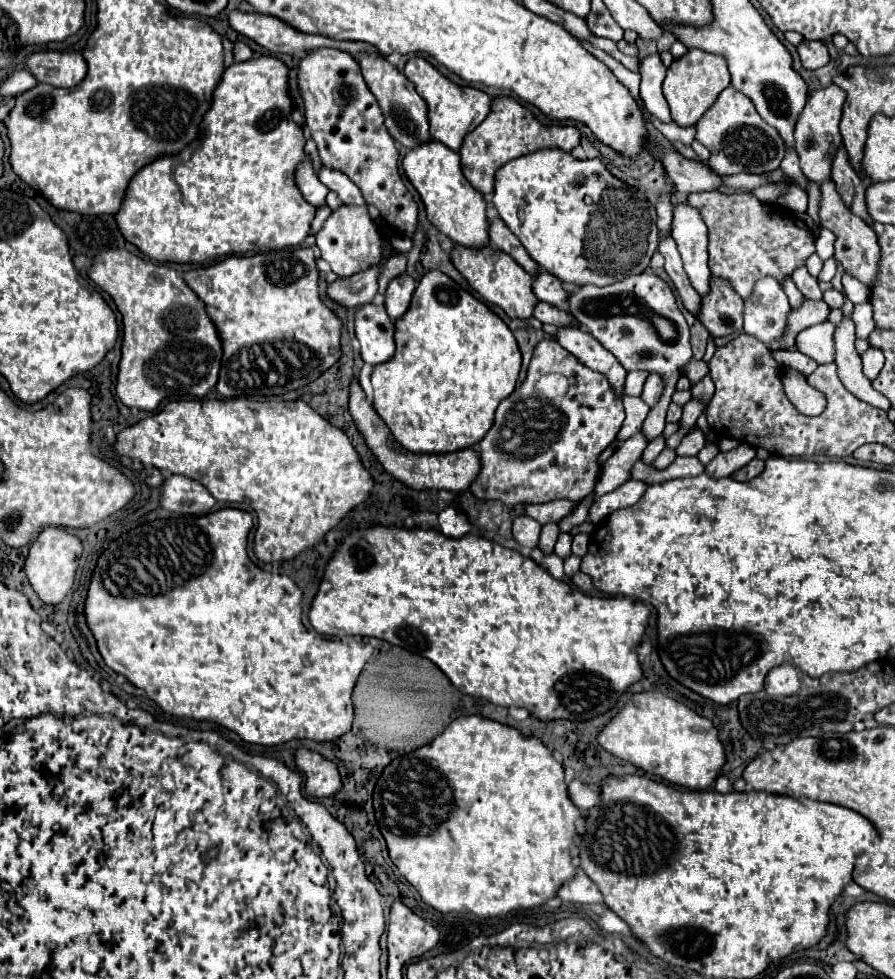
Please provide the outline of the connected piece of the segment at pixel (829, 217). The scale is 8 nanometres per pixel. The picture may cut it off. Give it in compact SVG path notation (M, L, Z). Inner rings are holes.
M825 180L823 184L819 184L821 190L821 200L819 200L819 224L827 230L831 230L835 234L835 258L843 264L845 272L853 274L855 278L859 278L865 286L873 286L875 284L875 276L879 270L879 244L875 238L873 228L859 216L855 216L841 200L841 196L835 190L835 184L831 180Z

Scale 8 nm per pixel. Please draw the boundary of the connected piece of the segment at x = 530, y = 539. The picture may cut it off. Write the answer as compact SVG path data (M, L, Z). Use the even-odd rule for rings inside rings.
M515 516L513 518L513 538L523 548L535 548L539 542L541 524L531 520L529 516Z

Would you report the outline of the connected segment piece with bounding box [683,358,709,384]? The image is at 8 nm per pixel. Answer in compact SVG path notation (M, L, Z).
M691 360L691 364L687 364L687 370L683 370L683 374L687 378L691 378L691 384L695 384L697 380L701 380L705 374L709 374L709 368L703 360Z

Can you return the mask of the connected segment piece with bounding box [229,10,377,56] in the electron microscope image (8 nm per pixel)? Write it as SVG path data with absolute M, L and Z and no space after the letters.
M233 10L229 14L229 24L235 32L247 36L249 40L257 42L259 46L263 46L265 50L273 52L273 54L305 54L309 50L315 50L315 48L323 48L323 46L331 46L331 48L339 48L339 50L345 50L349 52L351 56L357 56L359 52L377 52L371 44L365 44L365 42L339 42L339 40L331 40L331 38L325 38L325 36L317 36L317 34L303 34L291 26L287 26L285 22L281 22L279 18L273 18L273 16L265 16L265 14L247 14L247 12L239 12L239 10Z

